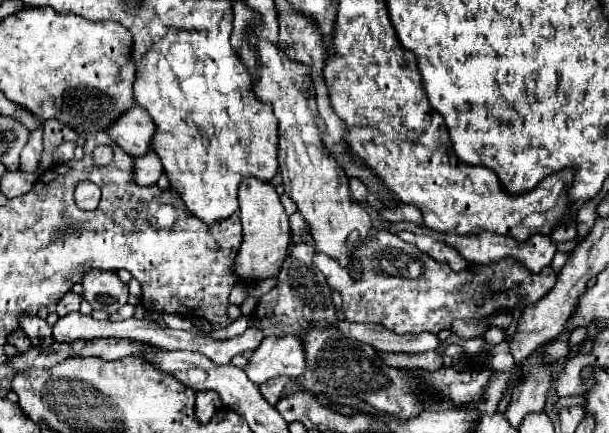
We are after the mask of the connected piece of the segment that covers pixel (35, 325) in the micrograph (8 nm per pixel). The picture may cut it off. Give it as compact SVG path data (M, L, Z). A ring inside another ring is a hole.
M18 314L18 324L26 332L26 336L44 336L44 344L52 344L52 330L44 318L38 314Z

